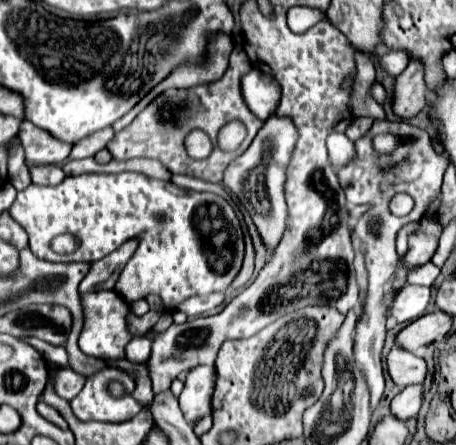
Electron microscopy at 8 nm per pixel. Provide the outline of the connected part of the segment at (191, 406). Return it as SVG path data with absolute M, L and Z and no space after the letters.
M195 366L187 372L179 406L189 424L211 414L211 396L215 390L215 366Z

